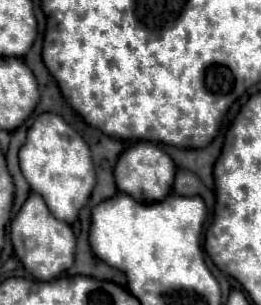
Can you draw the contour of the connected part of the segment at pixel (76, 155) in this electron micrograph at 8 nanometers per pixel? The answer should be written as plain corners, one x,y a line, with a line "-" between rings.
44,112
28,128
26,142
18,152
18,160
26,182
46,200
50,212
58,220
72,224
78,218
78,212
86,204
96,182
90,148
82,136
62,116

